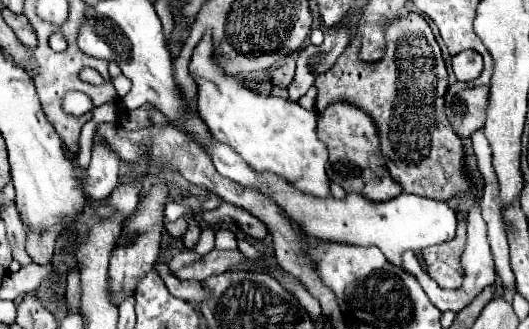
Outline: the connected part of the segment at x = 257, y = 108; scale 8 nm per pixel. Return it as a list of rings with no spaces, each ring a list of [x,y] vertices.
[[[209,31],[193,49],[189,65],[197,85],[197,111],[219,141],[237,149],[255,171],[273,171],[279,177],[295,179],[291,181],[295,189],[315,197],[331,195],[325,175],[327,147],[317,137],[317,115],[313,111],[283,97],[255,93],[241,77],[227,75],[213,61],[213,37]]]

